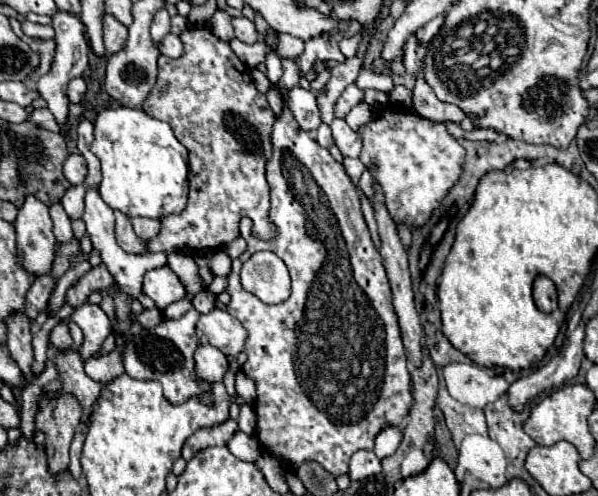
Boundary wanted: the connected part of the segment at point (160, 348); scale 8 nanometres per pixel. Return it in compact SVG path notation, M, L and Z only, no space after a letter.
M190 308L180 320L162 320L154 328L142 330L138 336L130 338L126 344L126 350L122 352L124 368L130 378L136 380L158 380L164 388L164 396L172 404L180 404L182 400L188 400L196 394L204 394L204 400L210 402L208 396L208 382L200 382L194 374L194 362L192 354L196 350L196 322L198 322L198 310Z

